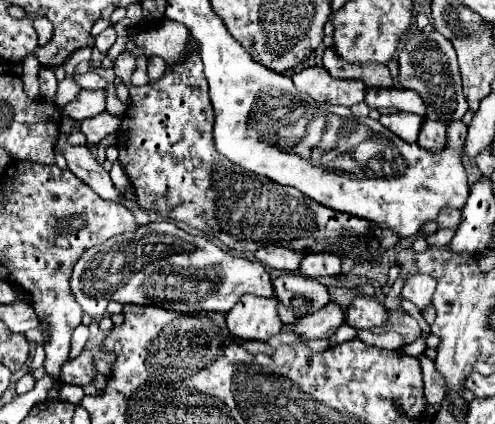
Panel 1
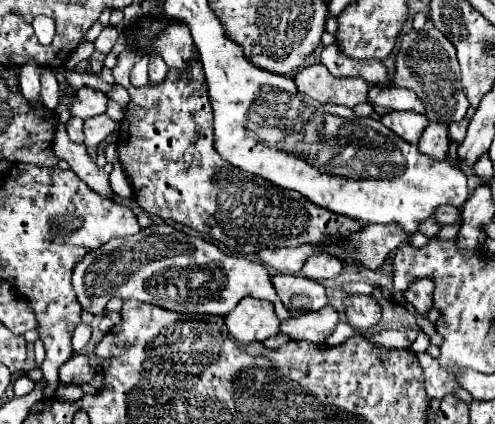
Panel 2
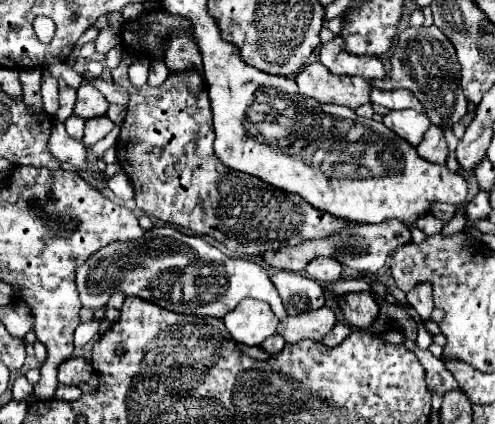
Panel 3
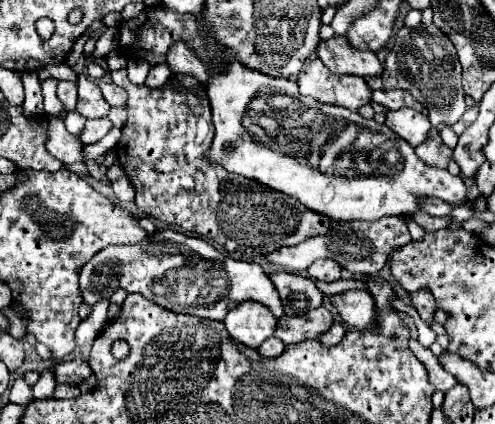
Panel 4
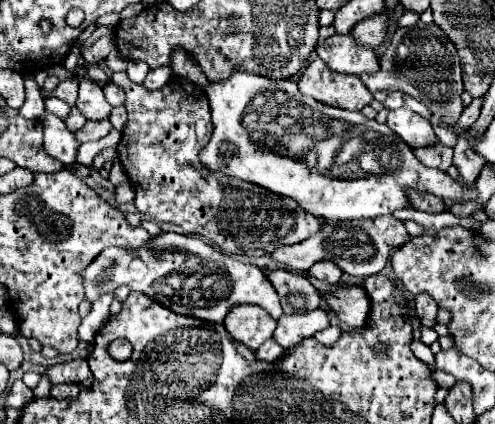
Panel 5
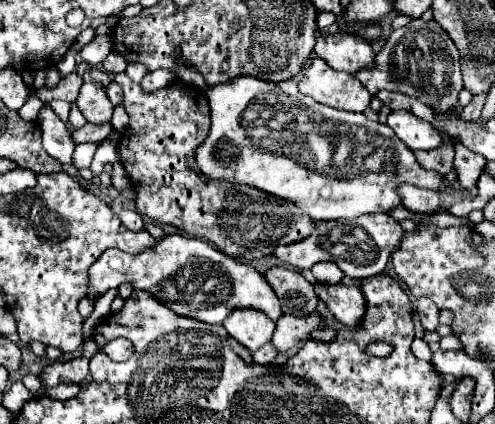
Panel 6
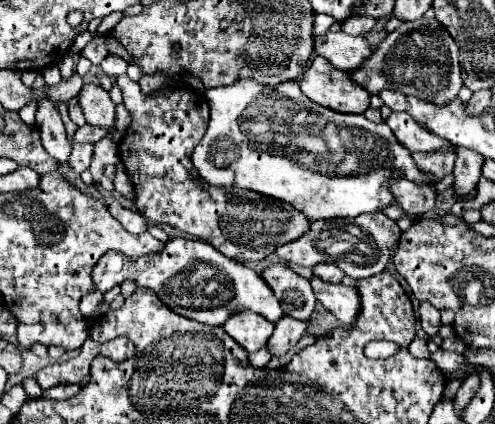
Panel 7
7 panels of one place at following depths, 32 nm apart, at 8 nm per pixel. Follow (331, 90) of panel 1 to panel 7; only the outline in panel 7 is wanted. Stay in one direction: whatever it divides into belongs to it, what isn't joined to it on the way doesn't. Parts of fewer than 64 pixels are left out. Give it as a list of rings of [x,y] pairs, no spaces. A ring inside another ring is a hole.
[[[316,56],[312,66],[304,72],[300,88],[314,104],[334,112],[364,114],[370,108],[370,94],[358,88],[358,84],[350,84],[348,76],[322,56]]]

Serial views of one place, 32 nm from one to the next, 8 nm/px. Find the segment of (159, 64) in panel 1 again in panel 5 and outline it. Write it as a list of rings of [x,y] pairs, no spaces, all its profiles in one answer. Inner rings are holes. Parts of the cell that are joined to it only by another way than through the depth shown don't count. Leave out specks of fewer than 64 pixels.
[[[156,68],[156,70],[148,72],[148,76],[144,78],[142,84],[148,90],[156,90],[156,88],[162,88],[170,78],[172,78],[172,70],[170,68]]]

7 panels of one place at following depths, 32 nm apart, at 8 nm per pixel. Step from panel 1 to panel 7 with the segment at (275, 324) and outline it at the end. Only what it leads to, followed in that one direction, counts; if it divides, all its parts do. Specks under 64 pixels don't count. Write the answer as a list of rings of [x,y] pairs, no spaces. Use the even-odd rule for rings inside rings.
[[[240,312],[230,316],[224,324],[228,336],[232,336],[248,354],[264,348],[268,336],[272,334],[274,324],[264,320],[264,316],[256,316],[254,312]]]

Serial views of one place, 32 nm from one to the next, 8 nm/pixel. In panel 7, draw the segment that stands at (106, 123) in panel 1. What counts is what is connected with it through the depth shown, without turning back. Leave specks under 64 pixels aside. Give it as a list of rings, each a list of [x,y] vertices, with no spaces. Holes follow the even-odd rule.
[[[84,124],[84,126],[78,128],[78,132],[74,134],[74,140],[76,140],[76,143],[96,143],[102,139],[103,136],[106,136],[104,130],[92,128],[90,124]]]

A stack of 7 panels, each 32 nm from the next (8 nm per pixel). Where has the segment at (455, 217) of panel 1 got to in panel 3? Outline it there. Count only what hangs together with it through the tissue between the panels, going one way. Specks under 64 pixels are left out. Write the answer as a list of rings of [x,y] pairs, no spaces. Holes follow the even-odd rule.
[[[436,202],[436,204],[432,204],[432,208],[430,208],[430,214],[432,216],[436,216],[436,218],[440,218],[440,220],[444,220],[444,222],[448,222],[448,220],[452,220],[454,218],[454,212],[456,212],[456,208],[452,206],[452,204],[444,204],[444,202]]]

